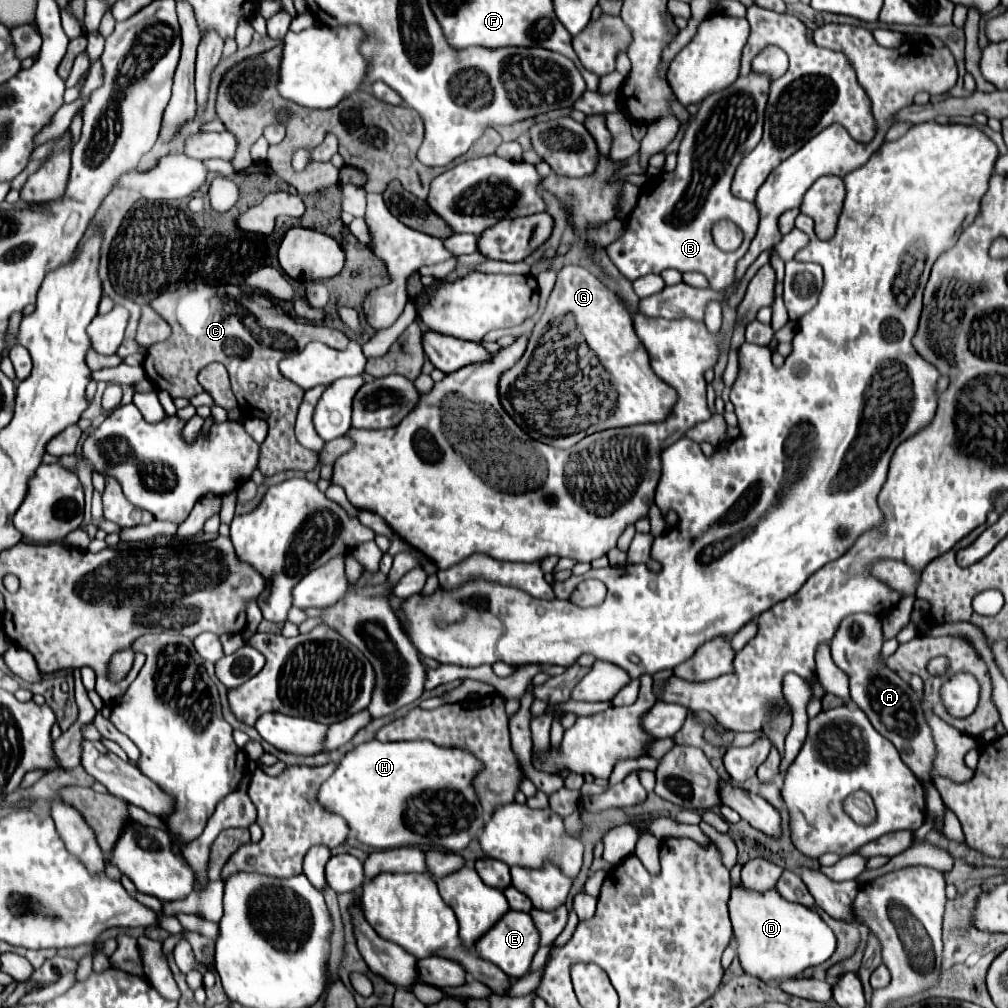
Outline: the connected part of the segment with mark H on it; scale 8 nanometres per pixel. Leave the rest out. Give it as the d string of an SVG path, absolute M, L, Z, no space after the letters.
M377 739L357 745L349 751L337 771L321 785L317 799L321 805L337 815L341 815L349 827L357 833L363 845L373 849L393 849L405 845L429 845L445 851L463 851L485 827L483 807L477 799L473 779L481 773L481 761L465 749L437 747L429 741L397 741L381 743Z

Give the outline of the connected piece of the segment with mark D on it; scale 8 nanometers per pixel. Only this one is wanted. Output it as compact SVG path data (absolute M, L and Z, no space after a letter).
M731 885L729 917L743 971L763 981L793 979L803 969L827 961L837 947L833 931L817 911L789 903L777 891L749 891L747 887Z

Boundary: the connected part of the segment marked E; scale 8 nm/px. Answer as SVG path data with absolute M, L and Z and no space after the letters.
M509 911L509 915L505 915L505 919L501 919L501 923L497 923L497 927L493 927L493 931L489 931L489 935L481 939L481 943L477 943L477 955L481 955L481 959L491 961L509 977L517 979L527 975L531 959L537 953L537 949L539 949L539 931L533 927L533 919L529 917L529 913L521 911Z

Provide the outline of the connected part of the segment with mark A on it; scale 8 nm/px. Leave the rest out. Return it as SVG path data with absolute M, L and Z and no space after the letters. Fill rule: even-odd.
M857 613L847 615L841 621L831 641L831 655L835 665L847 671L851 677L851 699L865 711L871 725L897 747L903 763L917 775L917 779L925 783L925 779L929 779L929 771L933 769L935 755L931 727L925 723L921 699L911 689L911 685L907 685L895 671L881 663L881 645L883 633L879 617Z

